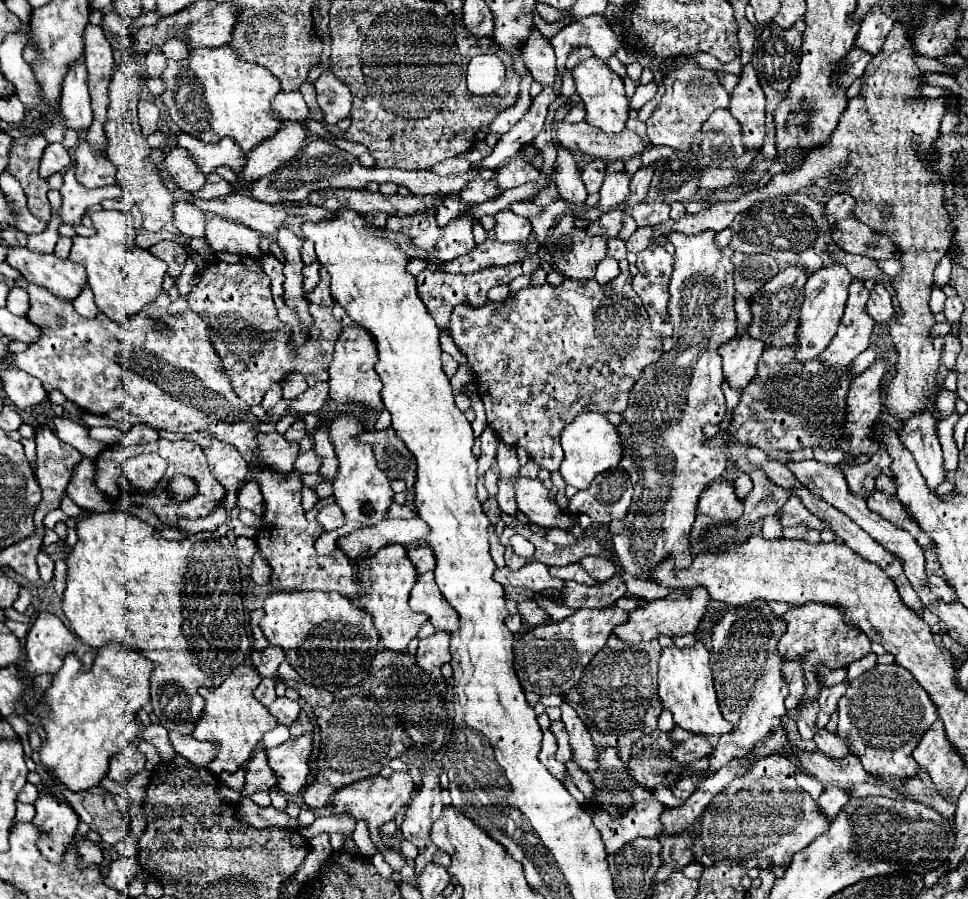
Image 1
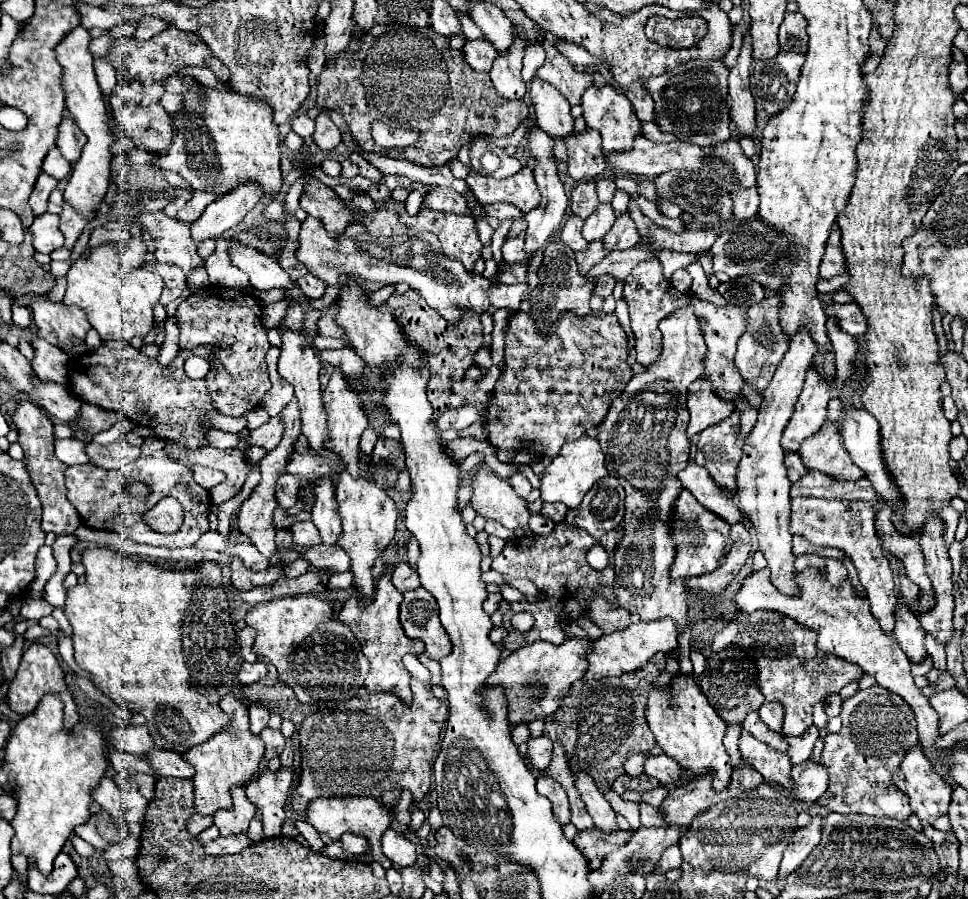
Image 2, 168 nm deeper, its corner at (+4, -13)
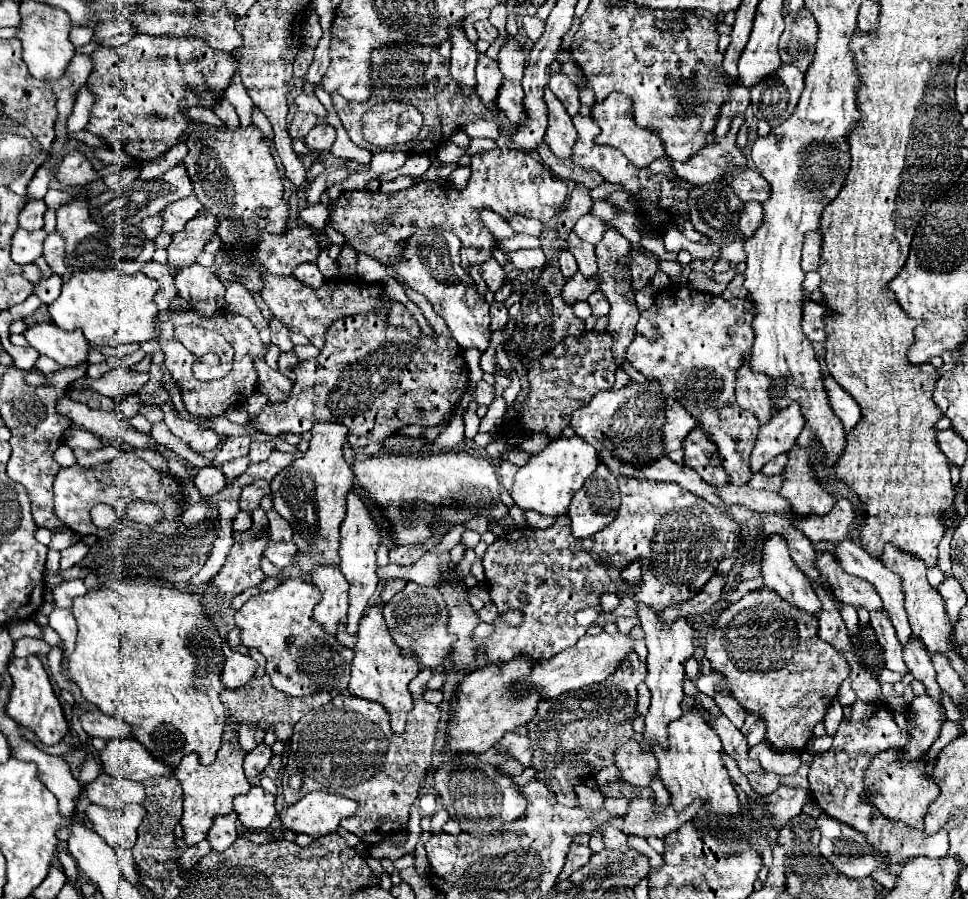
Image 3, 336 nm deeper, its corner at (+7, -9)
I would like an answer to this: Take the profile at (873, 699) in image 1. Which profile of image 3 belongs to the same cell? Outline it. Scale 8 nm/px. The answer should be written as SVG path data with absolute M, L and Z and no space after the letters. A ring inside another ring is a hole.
M854 702L850 706L852 716L840 722L840 728L834 734L834 744L826 752L816 752L812 758L812 766L808 772L808 782L814 794L814 800L822 806L822 810L840 820L848 826L866 834L866 838L880 850L880 854L888 856L892 862L900 862L904 858L926 856L926 858L942 858L948 856L948 834L940 830L938 834L930 836L920 830L908 828L908 824L900 820L890 820L872 808L864 796L864 776L868 764L874 756L882 750L902 748L908 744L910 736L902 730L896 720L892 718L892 710L884 704L870 704L870 702Z

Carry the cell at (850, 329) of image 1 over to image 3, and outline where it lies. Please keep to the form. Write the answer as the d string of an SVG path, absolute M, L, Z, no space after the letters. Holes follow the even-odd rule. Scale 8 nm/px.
M792 402L788 408L776 412L768 424L760 428L760 436L756 438L756 448L750 456L752 472L758 472L768 460L776 458L782 452L790 452L796 444L802 428L804 414L800 402Z

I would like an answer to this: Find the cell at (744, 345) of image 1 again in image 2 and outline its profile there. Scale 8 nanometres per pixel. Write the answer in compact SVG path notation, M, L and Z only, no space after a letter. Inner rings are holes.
M699 378L687 388L687 410L691 414L687 424L687 436L693 438L707 426L727 418L733 412L733 406L727 404L727 400L719 400L711 390L711 384Z

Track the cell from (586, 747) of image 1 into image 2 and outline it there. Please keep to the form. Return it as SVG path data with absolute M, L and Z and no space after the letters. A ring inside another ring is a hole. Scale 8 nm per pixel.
M577 774L579 778L575 778L575 786L581 794L581 800L585 802L587 812L593 818L593 824L601 828L601 832L617 832L617 814L613 812L613 808L609 806L609 802L603 798L603 792L593 786L593 780L587 778L587 774Z

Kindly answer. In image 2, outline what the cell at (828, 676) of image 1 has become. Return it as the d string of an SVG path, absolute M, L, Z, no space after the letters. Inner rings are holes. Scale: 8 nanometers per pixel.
M822 702L813 708L813 724L817 726L817 730L827 728L827 724L829 724L829 716L825 714L825 708Z

